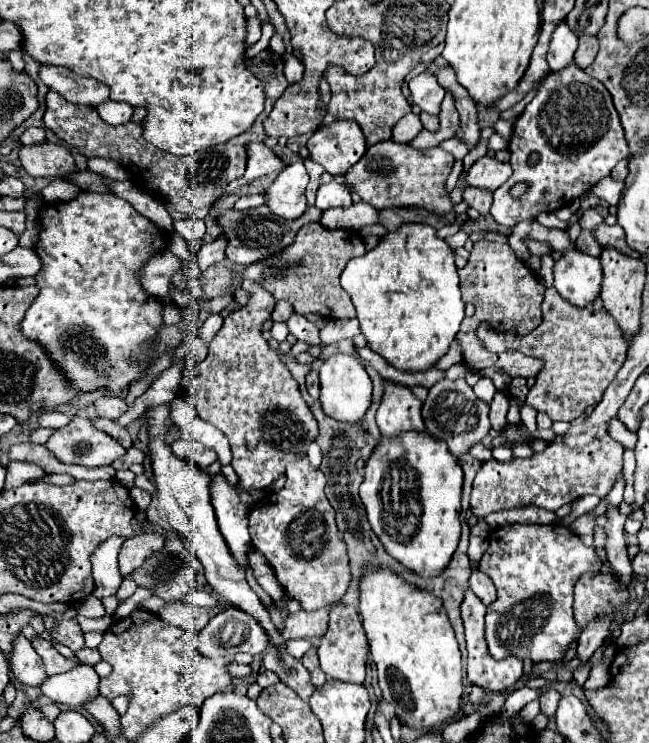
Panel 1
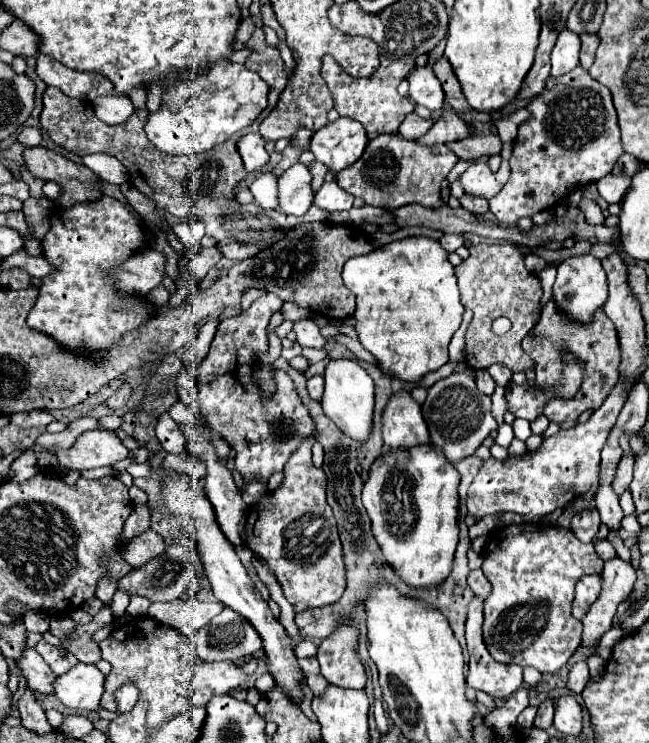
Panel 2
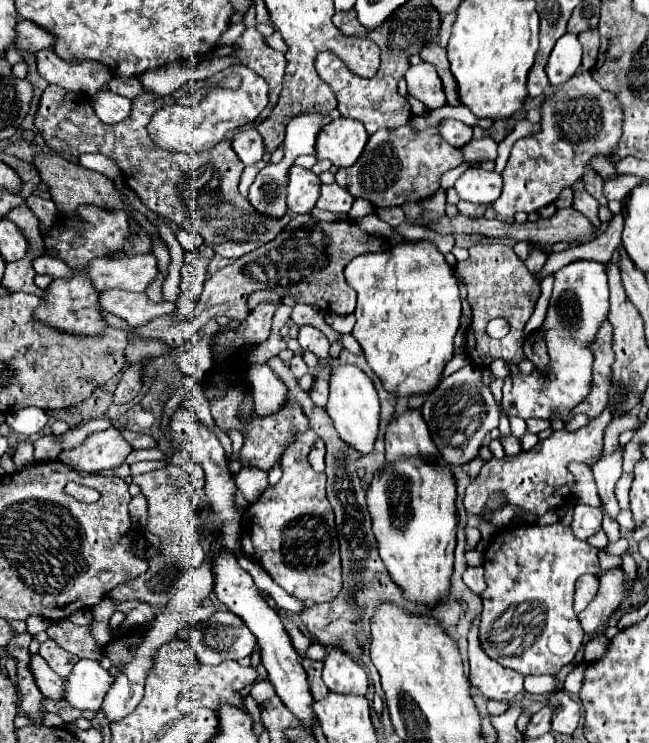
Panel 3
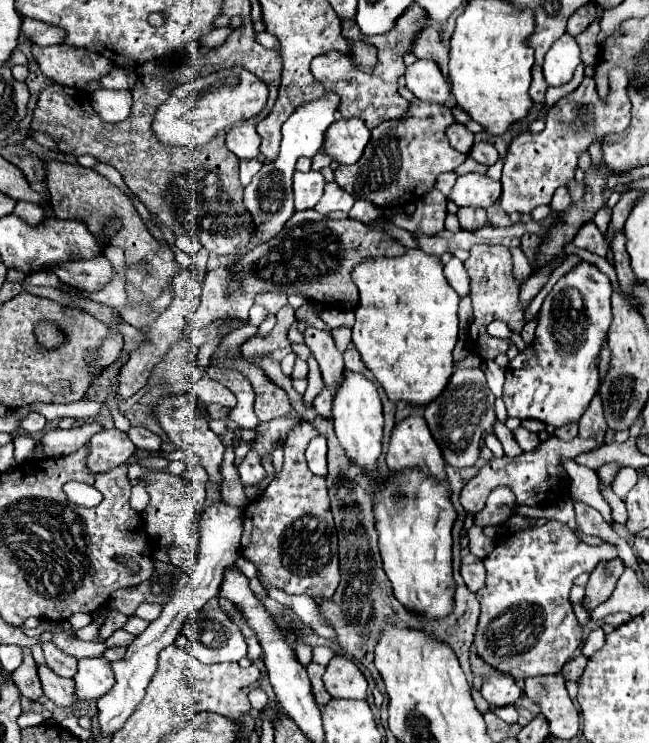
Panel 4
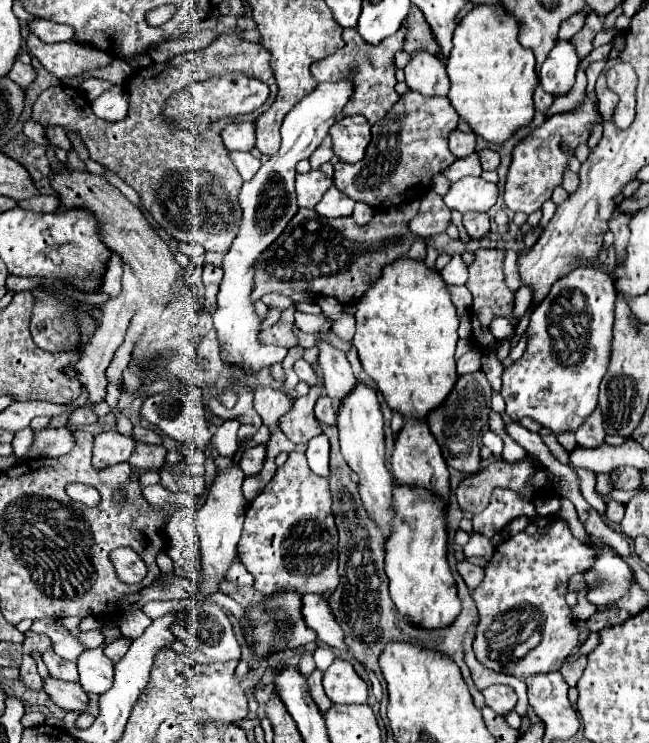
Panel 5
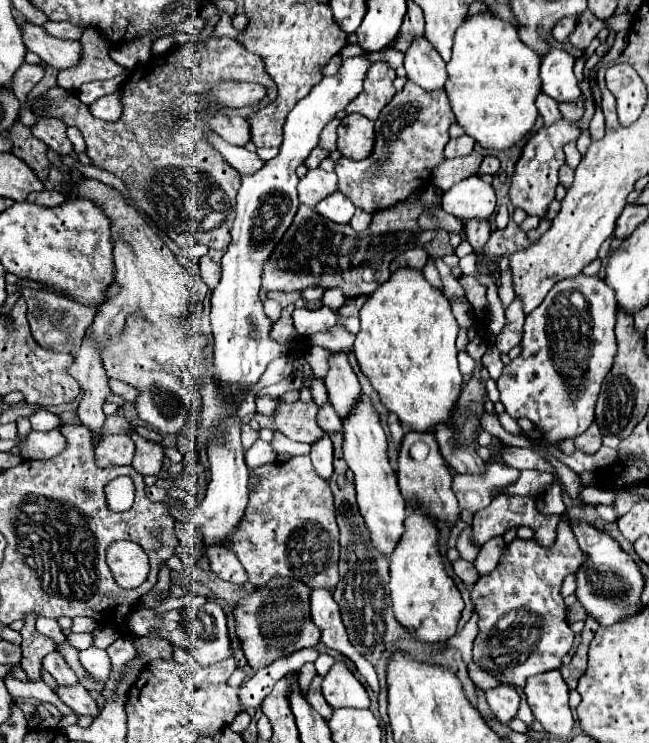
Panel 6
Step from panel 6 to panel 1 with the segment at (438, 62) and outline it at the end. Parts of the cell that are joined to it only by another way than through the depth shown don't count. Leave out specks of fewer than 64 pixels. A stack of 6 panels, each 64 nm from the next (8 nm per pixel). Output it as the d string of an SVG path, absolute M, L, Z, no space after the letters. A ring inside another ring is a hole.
M422 72L416 78L412 78L408 86L412 92L412 104L416 104L426 114L432 114L432 116L440 114L444 88L436 82L434 76L430 76L428 72Z

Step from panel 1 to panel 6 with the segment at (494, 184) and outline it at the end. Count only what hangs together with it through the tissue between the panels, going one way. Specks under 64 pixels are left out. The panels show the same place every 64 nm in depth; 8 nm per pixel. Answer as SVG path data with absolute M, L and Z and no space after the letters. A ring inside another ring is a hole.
M470 176L442 196L442 208L458 218L490 218L496 208L496 192L480 176Z

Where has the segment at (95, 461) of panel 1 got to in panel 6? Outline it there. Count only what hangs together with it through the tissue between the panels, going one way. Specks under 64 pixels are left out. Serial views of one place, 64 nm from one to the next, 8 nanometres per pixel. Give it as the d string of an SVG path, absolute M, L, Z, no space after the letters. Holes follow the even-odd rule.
M112 434L102 436L100 442L94 448L96 452L96 464L100 468L108 466L124 466L132 462L134 456L134 442L126 434Z

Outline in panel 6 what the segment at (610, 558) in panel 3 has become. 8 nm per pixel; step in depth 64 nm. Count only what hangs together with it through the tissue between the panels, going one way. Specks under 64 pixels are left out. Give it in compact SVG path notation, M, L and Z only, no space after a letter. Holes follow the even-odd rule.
M576 600L576 602L568 608L568 620L570 620L570 622L578 622L578 620L584 622L586 618L588 618L588 612L586 612L584 606L580 606L580 602Z

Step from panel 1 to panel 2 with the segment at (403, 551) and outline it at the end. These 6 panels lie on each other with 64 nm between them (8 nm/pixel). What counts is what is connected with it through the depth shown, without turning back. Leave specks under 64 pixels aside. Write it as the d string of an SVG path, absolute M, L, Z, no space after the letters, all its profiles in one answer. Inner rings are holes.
M414 446L412 450L398 450L396 454L392 454L392 450L384 448L384 454L380 458L376 458L376 462L372 462L372 470L368 470L368 482L364 484L364 490L362 490L362 504L372 520L372 532L374 532L374 538L376 542L380 544L382 548L382 554L384 558L388 560L388 564L392 564L396 568L396 572L402 576L402 580L406 580L408 584L412 586L422 586L422 588L428 588L428 586L438 586L444 582L444 578L450 574L452 570L452 560L454 560L454 550L456 550L456 544L458 544L458 506L460 506L460 498L458 498L458 486L460 486L460 472L454 468L454 464L450 464L442 450L436 450L434 446Z

